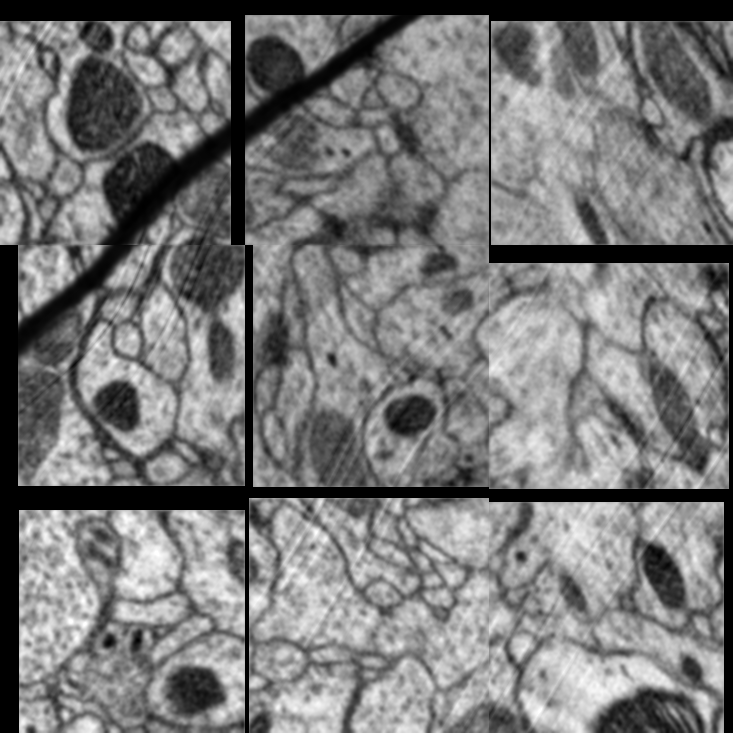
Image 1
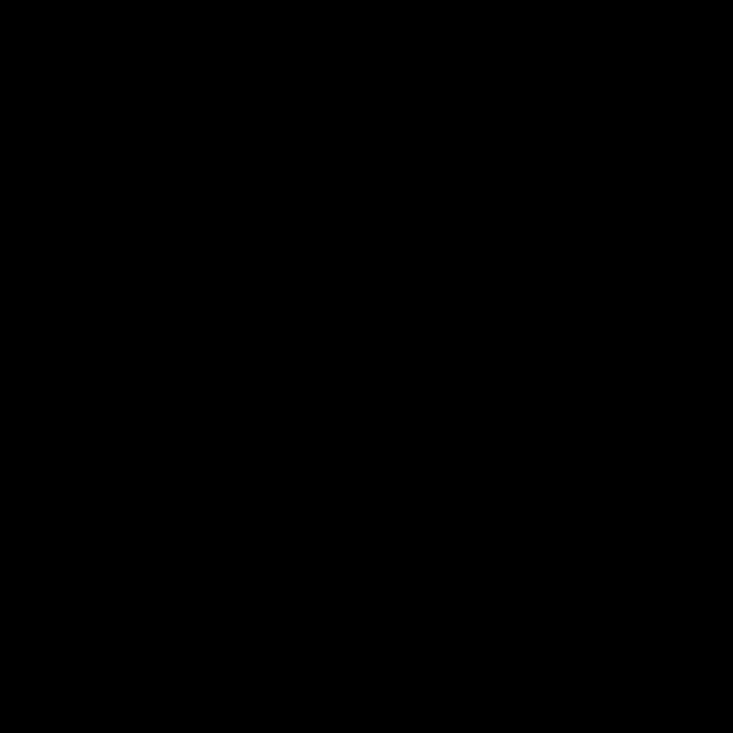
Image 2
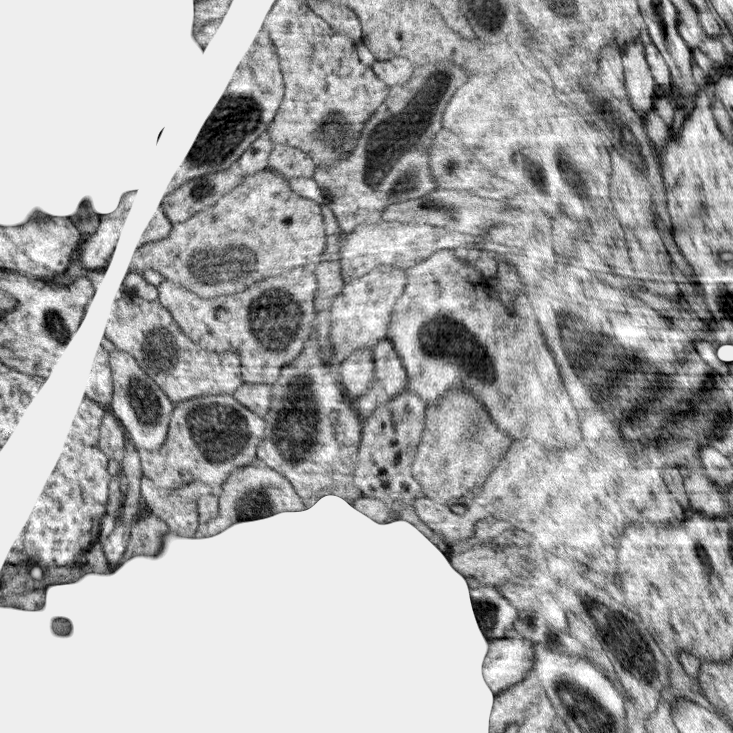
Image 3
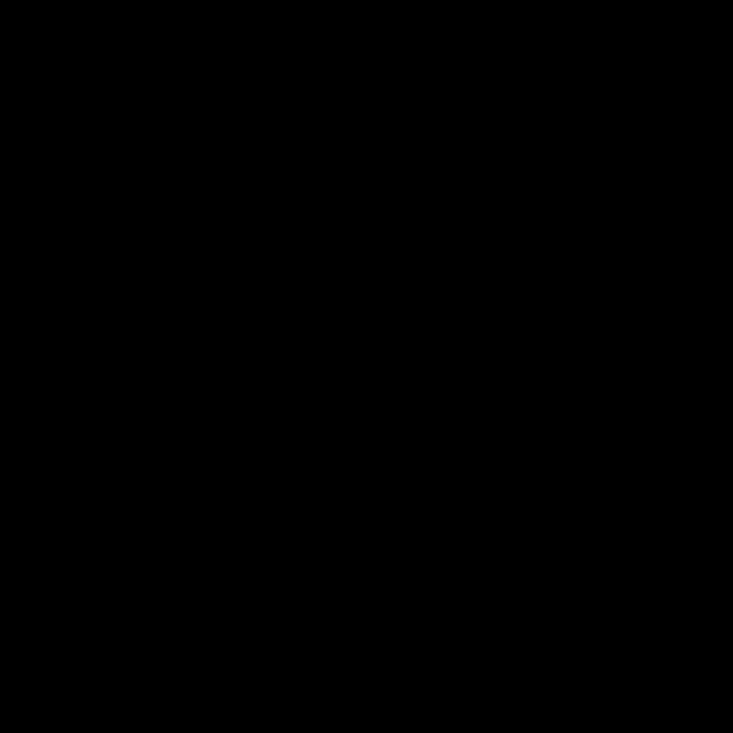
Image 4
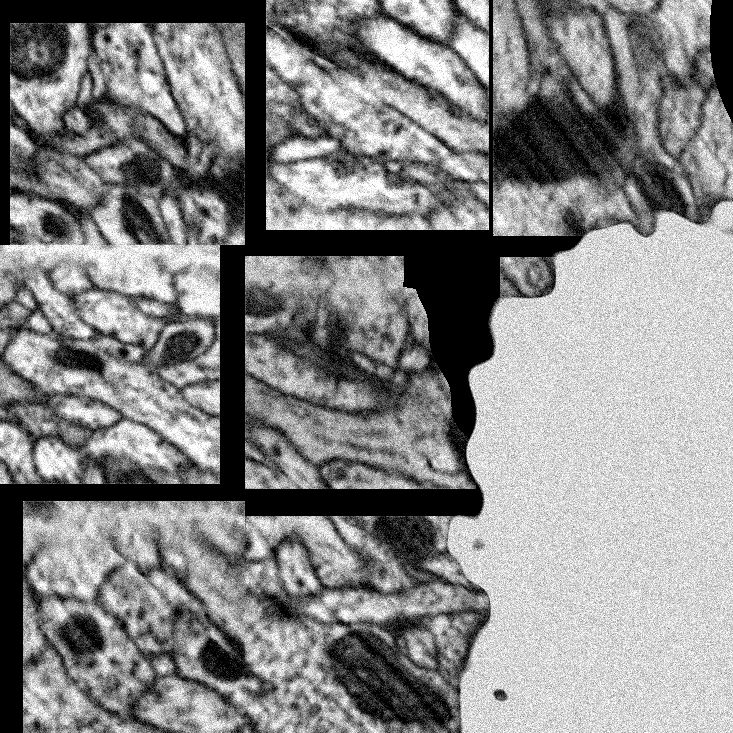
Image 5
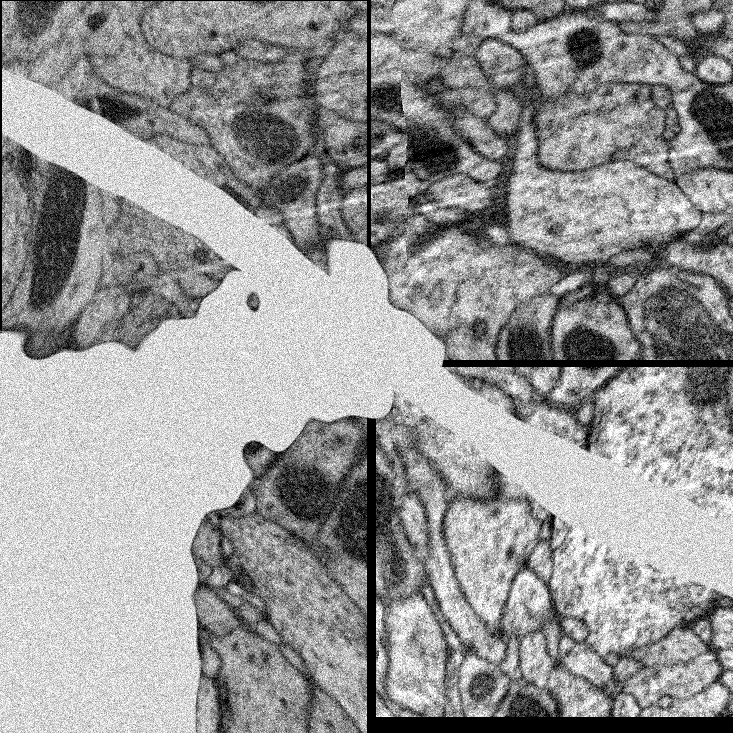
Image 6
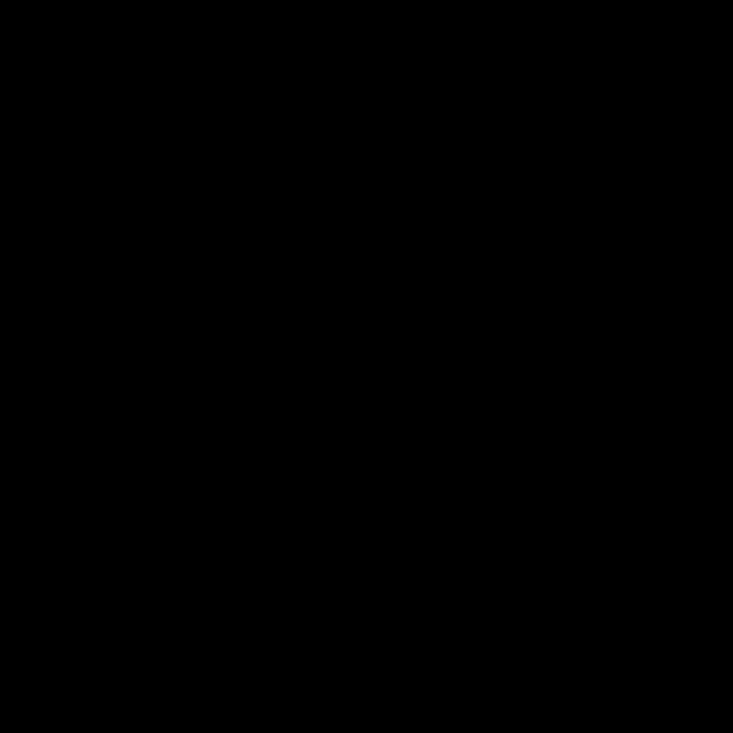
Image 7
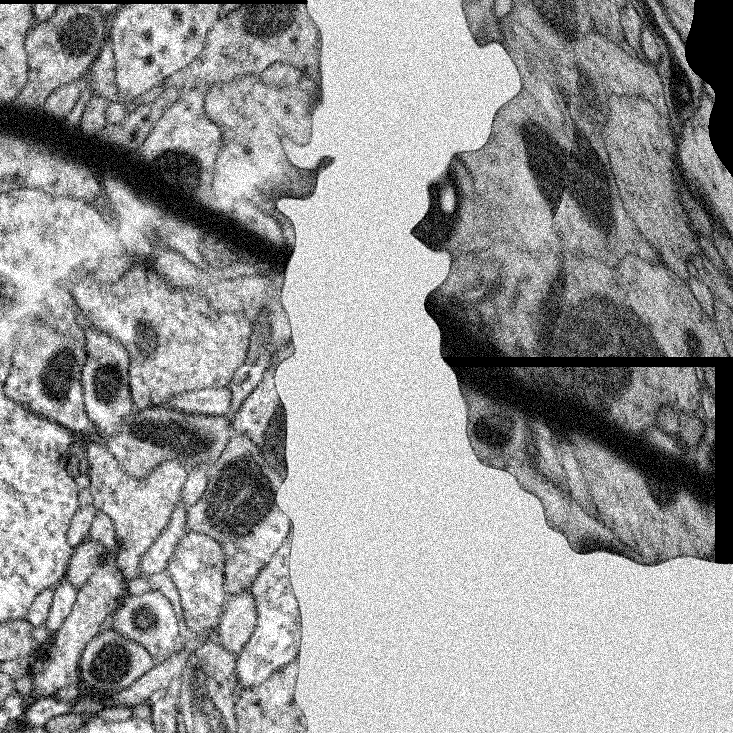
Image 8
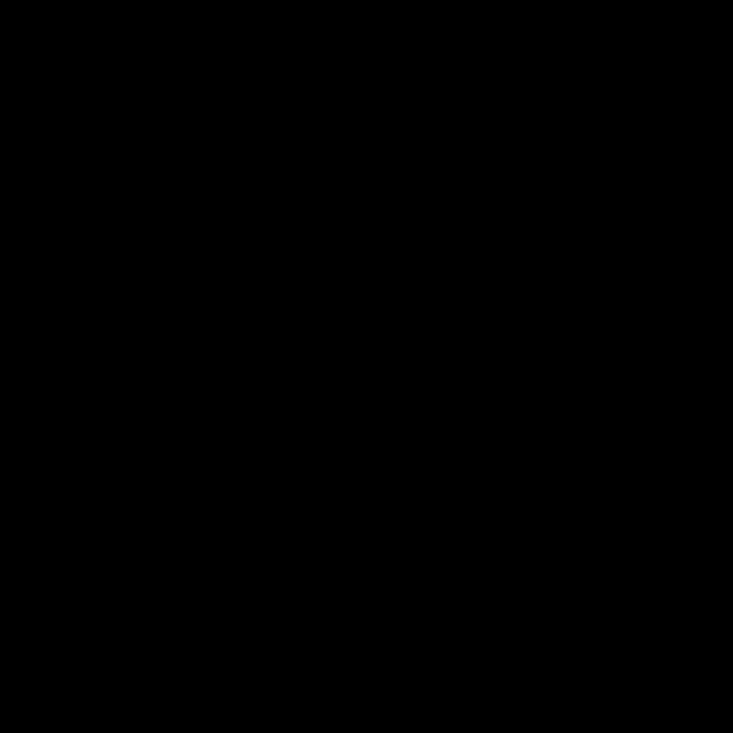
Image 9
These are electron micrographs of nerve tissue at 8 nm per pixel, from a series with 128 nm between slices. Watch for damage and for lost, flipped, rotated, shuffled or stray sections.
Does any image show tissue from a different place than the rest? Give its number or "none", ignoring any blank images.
5

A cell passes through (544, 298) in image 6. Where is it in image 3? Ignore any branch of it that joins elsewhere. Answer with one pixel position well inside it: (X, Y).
(142, 408)

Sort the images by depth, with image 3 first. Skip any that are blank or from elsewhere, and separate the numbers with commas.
3, 8, 6, 1

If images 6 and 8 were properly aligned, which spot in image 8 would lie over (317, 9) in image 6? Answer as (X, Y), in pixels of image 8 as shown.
(216, 48)

